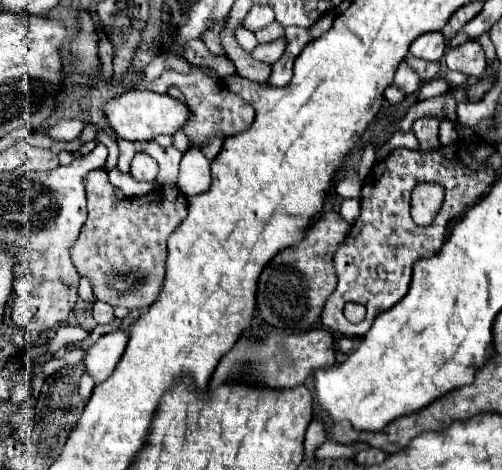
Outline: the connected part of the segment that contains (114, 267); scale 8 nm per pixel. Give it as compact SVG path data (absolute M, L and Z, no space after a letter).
M105 169L89 173L89 177L85 177L85 187L89 215L77 243L71 249L79 275L91 281L97 301L125 309L149 307L157 299L161 277L165 277L167 239L187 217L187 199L181 197L179 189L161 187L155 187L153 193L143 197L117 199Z

